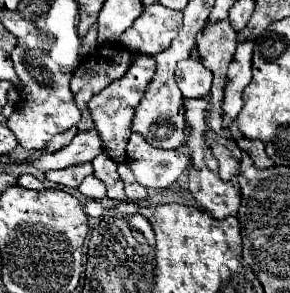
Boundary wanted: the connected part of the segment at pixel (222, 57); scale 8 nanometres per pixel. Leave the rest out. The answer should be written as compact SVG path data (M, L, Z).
M218 21L210 29L204 27L202 33L198 33L196 37L200 59L214 75L214 83L210 91L210 105L212 105L210 129L224 143L234 141L230 135L230 129L226 129L222 121L222 97L224 97L224 87L226 87L226 71L236 49L236 37L238 37L238 31L234 31L228 21Z

